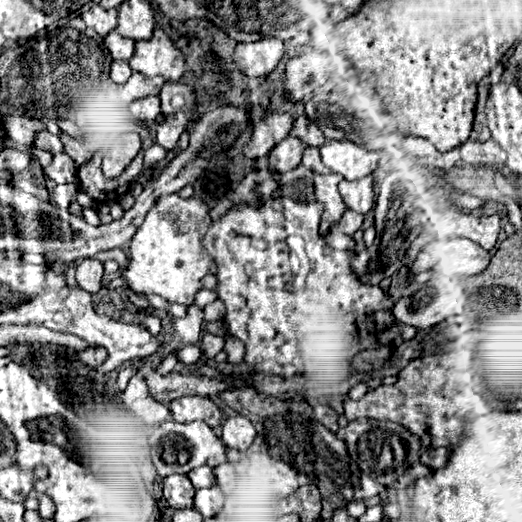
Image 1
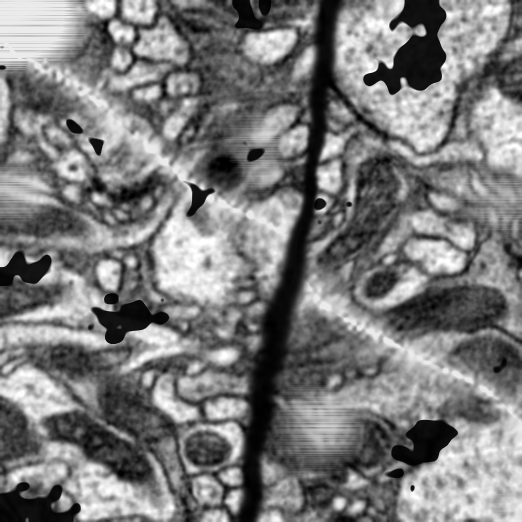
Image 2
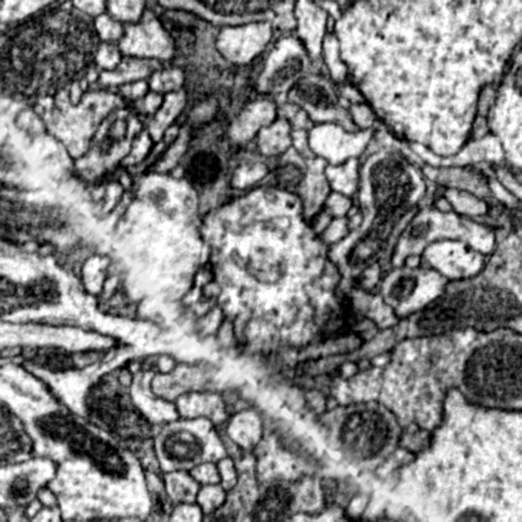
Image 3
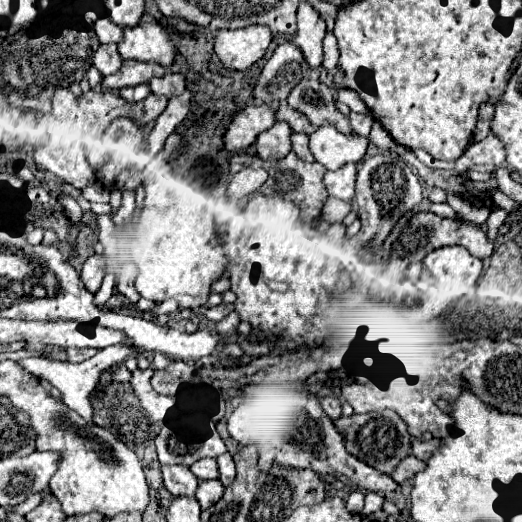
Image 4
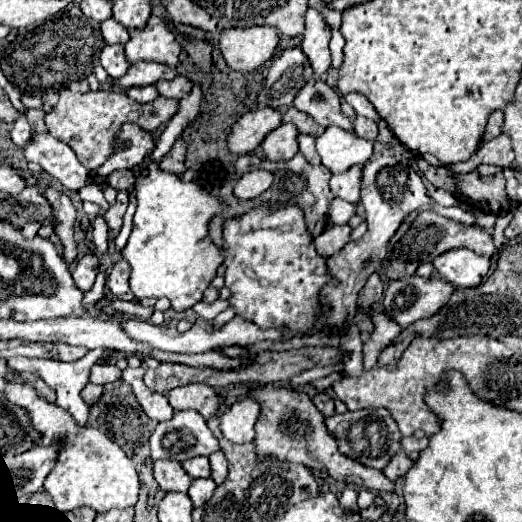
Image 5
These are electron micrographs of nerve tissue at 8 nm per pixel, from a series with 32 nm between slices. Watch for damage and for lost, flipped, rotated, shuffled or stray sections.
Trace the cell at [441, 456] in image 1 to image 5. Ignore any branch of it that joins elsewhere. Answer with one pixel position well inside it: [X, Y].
[413, 447]

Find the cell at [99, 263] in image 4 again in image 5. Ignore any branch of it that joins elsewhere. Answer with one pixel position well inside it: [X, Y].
[86, 270]

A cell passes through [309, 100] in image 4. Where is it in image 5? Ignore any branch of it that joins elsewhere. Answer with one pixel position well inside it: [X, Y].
[317, 99]

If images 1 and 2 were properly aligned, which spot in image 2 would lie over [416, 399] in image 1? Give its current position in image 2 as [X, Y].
[399, 393]

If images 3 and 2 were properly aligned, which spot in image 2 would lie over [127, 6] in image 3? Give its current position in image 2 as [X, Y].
[140, 9]

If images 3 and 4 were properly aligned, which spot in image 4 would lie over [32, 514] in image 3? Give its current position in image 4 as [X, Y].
[32, 509]

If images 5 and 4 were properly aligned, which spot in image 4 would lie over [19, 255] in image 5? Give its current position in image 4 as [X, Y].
[26, 257]

